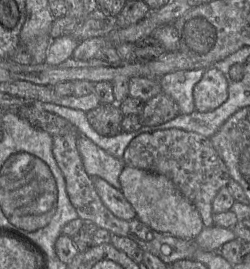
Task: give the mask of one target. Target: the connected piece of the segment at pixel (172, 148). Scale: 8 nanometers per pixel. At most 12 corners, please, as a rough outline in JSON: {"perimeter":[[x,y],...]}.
{"perimeter":[[178,128],[141,133],[125,166],[170,179],[214,226],[231,180],[210,138]]}

